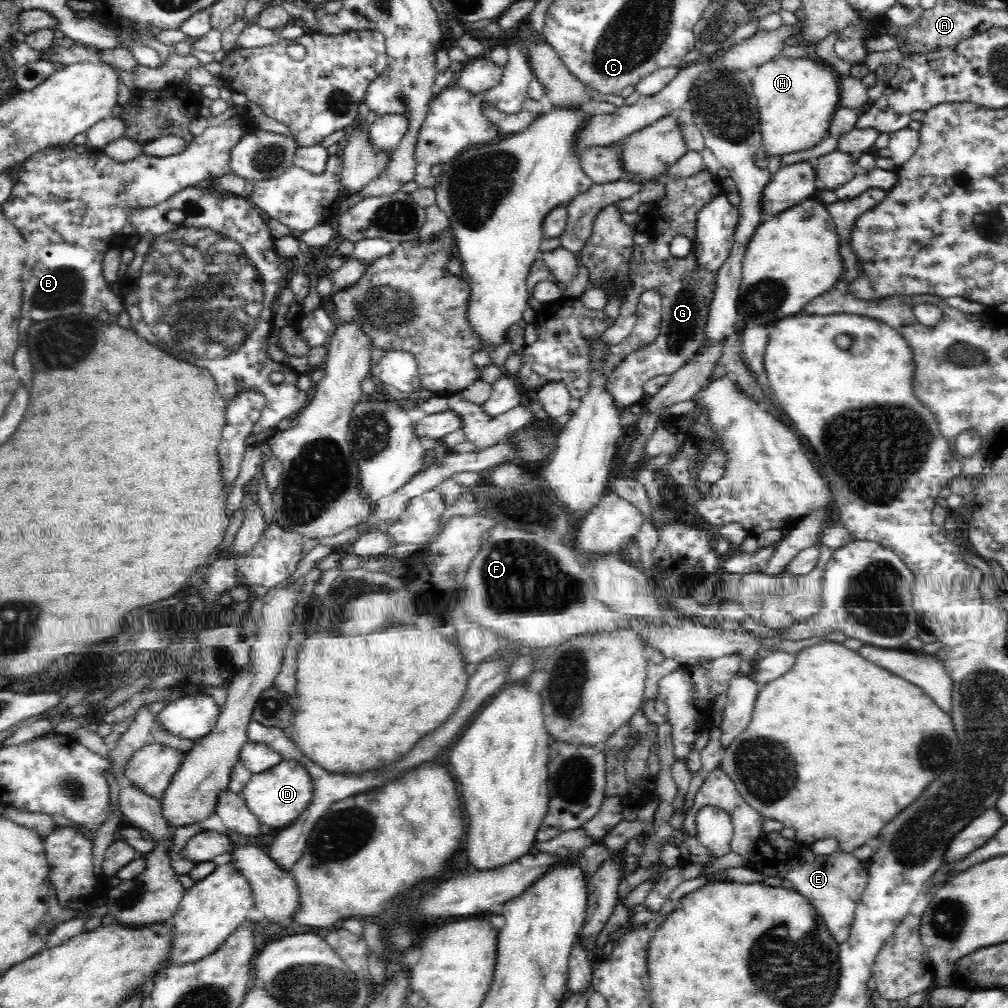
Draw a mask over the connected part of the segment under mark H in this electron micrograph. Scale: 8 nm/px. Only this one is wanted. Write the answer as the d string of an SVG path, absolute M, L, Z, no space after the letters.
M783 54L758 66L752 81L752 90L759 102L759 123L762 148L767 155L778 156L808 150L828 137L831 120L839 107L840 78L825 64L814 58L790 58Z

